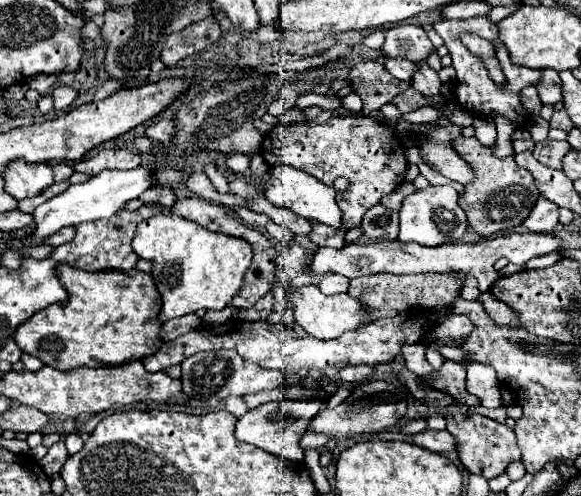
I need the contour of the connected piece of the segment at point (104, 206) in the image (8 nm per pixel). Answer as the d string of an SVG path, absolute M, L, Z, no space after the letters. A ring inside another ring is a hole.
M141 165L141 167L131 169L131 171L101 171L99 175L91 177L87 183L71 185L65 193L61 193L53 199L45 201L43 205L39 205L33 213L35 215L35 235L33 235L35 241L27 237L25 243L37 245L41 239L59 231L61 227L67 227L67 225L75 227L75 225L85 223L85 221L97 221L97 219L103 219L103 217L111 217L127 201L137 199L143 191L151 189L155 183L157 183L155 169L147 167L147 165Z

